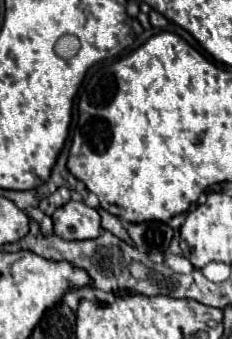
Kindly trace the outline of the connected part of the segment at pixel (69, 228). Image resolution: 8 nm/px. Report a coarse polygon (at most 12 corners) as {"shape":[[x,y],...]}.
{"shape":[[69,201],[53,215],[61,239],[101,235],[97,209]]}

